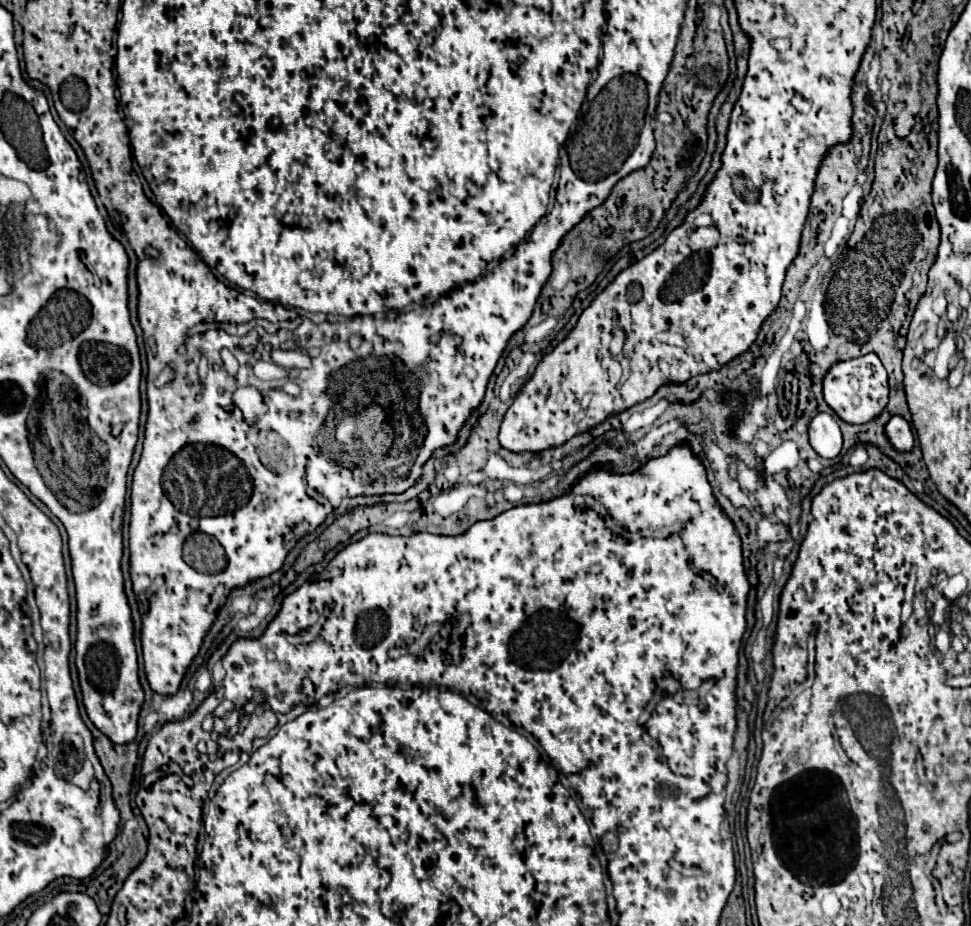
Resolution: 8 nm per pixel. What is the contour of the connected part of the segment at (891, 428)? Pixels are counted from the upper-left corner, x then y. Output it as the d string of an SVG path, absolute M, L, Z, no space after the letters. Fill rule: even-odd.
M900 416L890 418L890 422L886 424L886 436L894 444L894 448L898 448L902 452L910 452L914 446L914 436L910 432L910 426Z

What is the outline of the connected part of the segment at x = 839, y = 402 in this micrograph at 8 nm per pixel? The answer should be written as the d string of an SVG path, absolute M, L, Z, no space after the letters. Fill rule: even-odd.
M876 354L858 356L846 362L836 362L822 380L822 394L826 404L848 424L866 424L874 420L888 404L888 372Z

